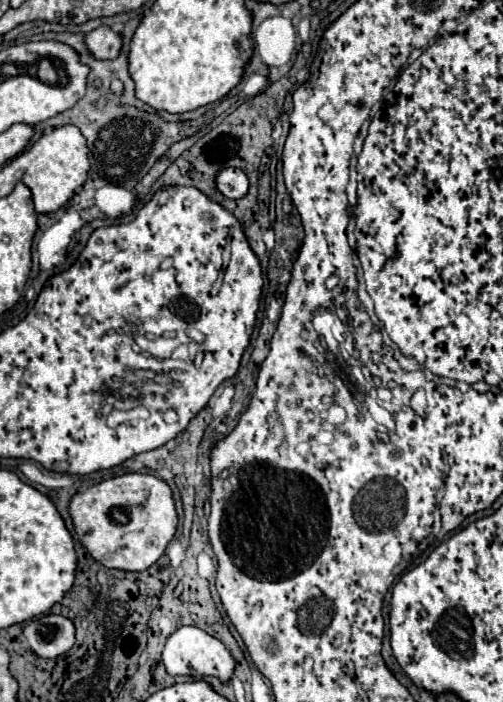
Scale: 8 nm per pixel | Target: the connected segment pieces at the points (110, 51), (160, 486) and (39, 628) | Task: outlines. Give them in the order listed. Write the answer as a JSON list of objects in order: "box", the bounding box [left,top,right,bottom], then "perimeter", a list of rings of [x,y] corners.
[{"box":[85,27,121,59],"perimeter":[[[97,27],[85,35],[85,45],[95,59],[115,59],[121,51],[121,35],[109,27]]]},{"box":[69,473,177,569],"perimeter":[[[143,473],[113,477],[83,493],[77,493],[69,503],[69,513],[79,543],[97,563],[109,569],[149,569],[163,555],[167,543],[177,531],[177,511],[169,485]]]},{"box":[23,615,75,659],"perimeter":[[[39,615],[31,619],[23,635],[31,651],[45,659],[55,659],[69,651],[75,643],[75,627],[67,617],[61,615]]]}]

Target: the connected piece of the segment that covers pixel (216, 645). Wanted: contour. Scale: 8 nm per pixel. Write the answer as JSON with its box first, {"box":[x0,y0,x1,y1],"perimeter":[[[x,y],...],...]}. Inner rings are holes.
{"box":[163,627,235,683],"perimeter":[[[181,627],[177,629],[165,643],[163,647],[163,663],[169,675],[187,675],[195,679],[203,677],[217,677],[221,683],[227,683],[233,677],[235,661],[227,647],[217,641],[215,637],[207,635],[199,627]]]}

